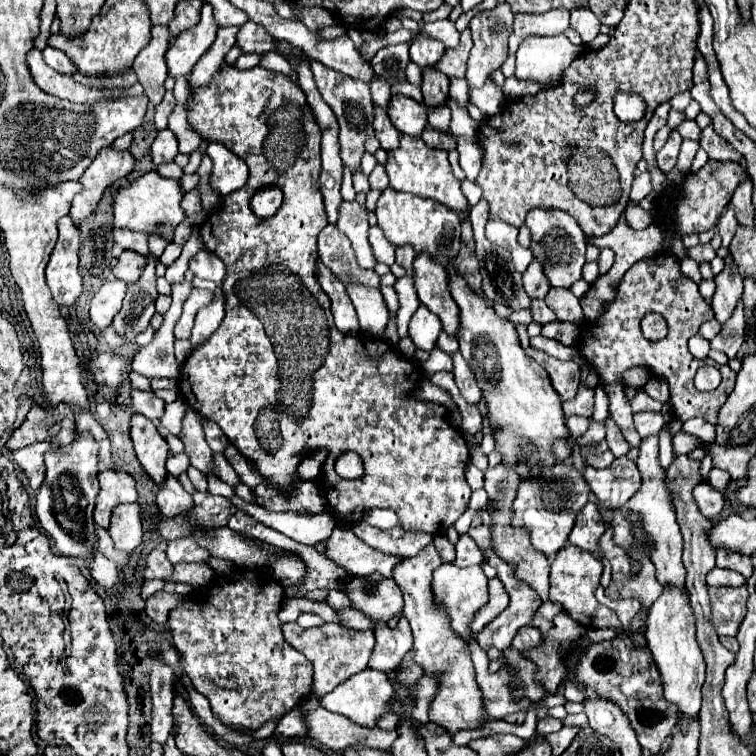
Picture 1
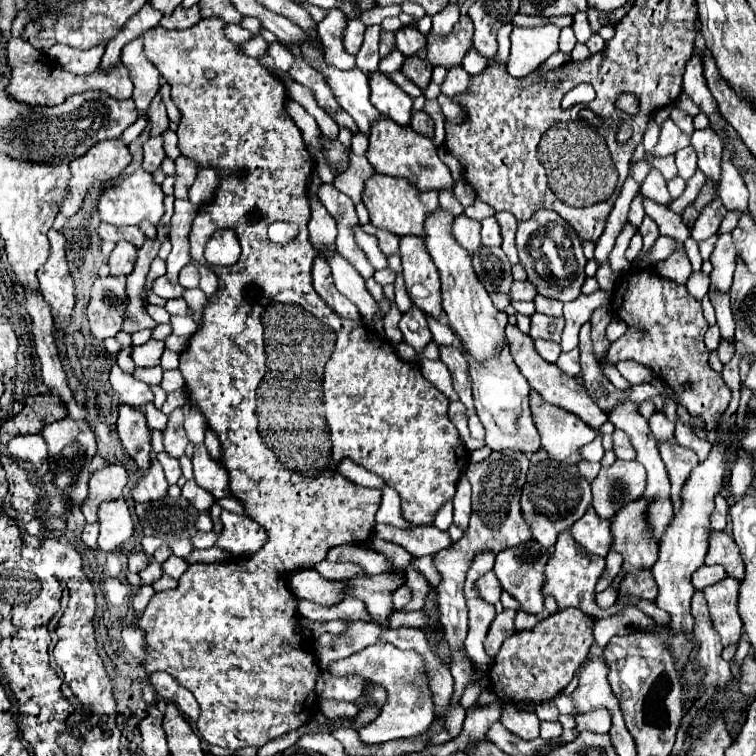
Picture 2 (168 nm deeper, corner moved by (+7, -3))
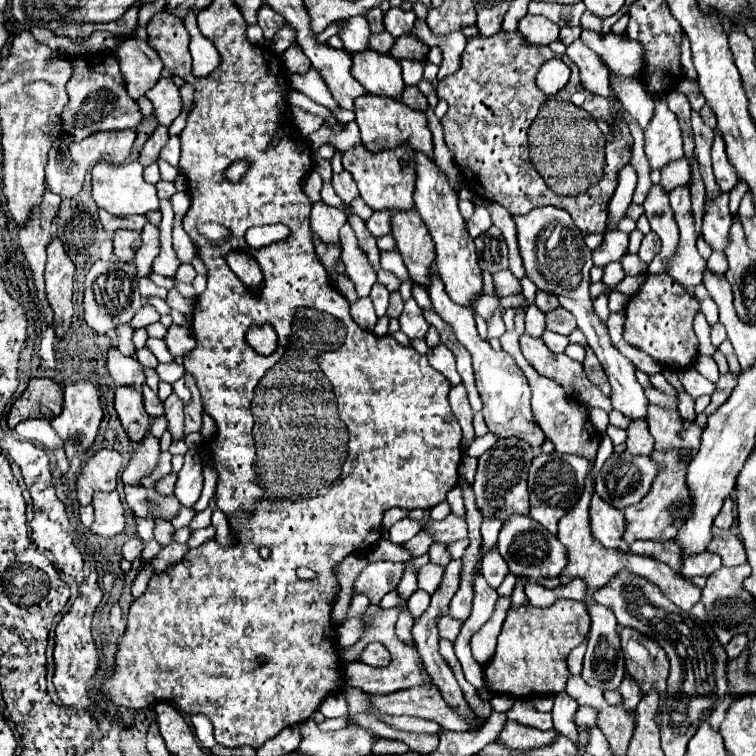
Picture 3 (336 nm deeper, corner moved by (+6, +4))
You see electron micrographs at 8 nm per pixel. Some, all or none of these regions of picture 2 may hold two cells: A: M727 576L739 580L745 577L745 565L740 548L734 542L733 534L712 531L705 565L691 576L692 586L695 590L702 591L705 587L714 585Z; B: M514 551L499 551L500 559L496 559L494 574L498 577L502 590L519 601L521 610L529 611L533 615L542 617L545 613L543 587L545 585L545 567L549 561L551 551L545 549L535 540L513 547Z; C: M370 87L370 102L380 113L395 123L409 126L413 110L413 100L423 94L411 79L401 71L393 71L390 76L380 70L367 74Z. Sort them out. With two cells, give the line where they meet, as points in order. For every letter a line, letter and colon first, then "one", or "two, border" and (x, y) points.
A: two, border (705, 564), (719, 564), (727, 575)
B: one
C: two, border (388, 78), (391, 78), (413, 99)

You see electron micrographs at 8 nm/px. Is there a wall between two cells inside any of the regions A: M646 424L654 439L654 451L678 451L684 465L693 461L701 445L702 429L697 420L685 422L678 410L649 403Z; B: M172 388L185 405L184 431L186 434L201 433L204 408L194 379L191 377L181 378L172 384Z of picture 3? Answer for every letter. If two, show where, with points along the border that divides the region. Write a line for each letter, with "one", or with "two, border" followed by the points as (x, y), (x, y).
A: one
B: two, border (186, 378), (185, 384), (191, 396), (185, 405)

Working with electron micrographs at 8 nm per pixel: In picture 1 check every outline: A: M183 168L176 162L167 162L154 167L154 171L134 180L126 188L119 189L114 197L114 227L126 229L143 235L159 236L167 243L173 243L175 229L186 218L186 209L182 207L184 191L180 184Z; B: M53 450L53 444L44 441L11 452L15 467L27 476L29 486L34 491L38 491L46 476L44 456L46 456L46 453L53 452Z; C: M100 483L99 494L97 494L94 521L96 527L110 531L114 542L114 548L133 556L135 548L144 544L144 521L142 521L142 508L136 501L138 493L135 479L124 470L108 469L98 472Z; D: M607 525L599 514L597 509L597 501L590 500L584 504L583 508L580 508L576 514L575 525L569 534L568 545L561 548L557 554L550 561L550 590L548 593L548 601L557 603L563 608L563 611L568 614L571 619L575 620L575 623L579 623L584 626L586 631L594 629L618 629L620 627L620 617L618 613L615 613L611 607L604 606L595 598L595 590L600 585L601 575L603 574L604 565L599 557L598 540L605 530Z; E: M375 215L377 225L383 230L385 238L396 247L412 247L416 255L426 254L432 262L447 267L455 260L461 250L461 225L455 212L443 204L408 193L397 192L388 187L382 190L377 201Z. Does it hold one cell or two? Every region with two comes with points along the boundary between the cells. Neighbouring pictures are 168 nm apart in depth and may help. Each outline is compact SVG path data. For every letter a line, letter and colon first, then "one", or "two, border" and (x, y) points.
A: two, border (154, 171), (164, 177), (179, 180)
B: one
C: two, border (135, 501), (119, 503), (113, 509), (110, 515), (109, 529)
D: two, border (568, 545), (572, 544), (586, 551), (598, 554)
E: one

